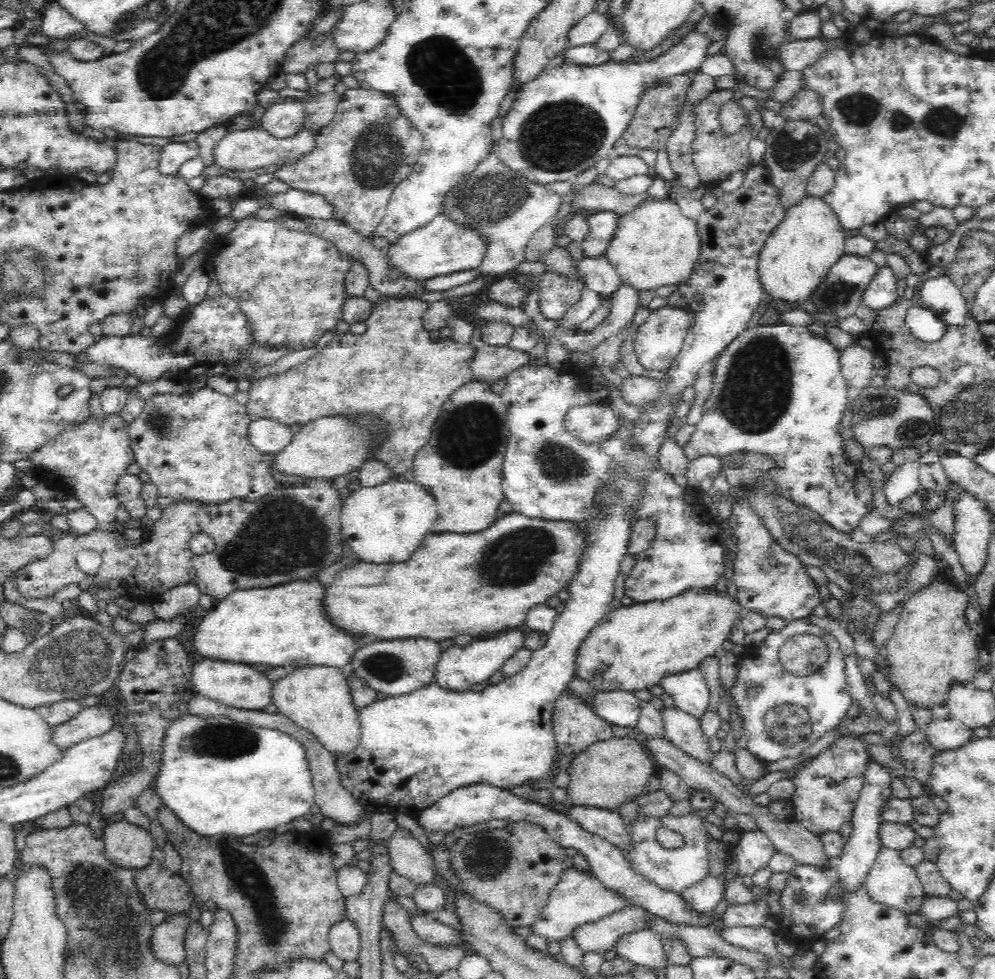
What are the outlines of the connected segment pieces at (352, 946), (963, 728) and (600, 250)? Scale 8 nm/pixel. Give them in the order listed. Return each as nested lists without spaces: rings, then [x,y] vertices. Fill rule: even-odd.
[[[350,920],[340,922],[330,930],[328,943],[332,954],[342,962],[356,962],[359,957],[358,931],[352,927]]]
[[[958,719],[933,720],[923,727],[930,744],[940,752],[954,752],[976,738],[976,734]]]
[[[597,211],[587,218],[588,238],[582,242],[583,255],[602,257],[621,224],[621,215],[615,212]]]

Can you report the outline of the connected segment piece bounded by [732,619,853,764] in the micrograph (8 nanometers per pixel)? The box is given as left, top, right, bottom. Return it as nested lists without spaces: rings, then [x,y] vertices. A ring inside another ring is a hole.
[[[794,620],[778,632],[771,632],[750,652],[750,656],[738,659],[738,676],[736,689],[732,692],[738,698],[738,714],[742,718],[744,728],[748,730],[747,751],[760,763],[776,762],[782,758],[796,757],[816,740],[830,731],[831,728],[846,714],[846,711],[853,702],[852,695],[845,677],[845,664],[843,661],[844,652],[840,649],[838,641],[833,636],[828,636],[820,627],[808,624],[804,620]],[[795,634],[808,634],[816,636],[826,646],[826,660],[820,664],[820,668],[811,674],[793,674],[782,668],[778,658],[779,648],[791,636]],[[751,687],[757,688],[752,698],[748,698],[748,691]]]

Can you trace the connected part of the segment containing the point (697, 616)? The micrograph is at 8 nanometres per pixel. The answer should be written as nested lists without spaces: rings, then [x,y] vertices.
[[[714,590],[711,594],[698,596],[685,593],[668,600],[634,603],[611,609],[583,640],[575,660],[575,676],[598,692],[642,692],[662,685],[668,676],[682,674],[698,668],[706,657],[720,652],[728,644],[731,628],[742,610],[737,601],[727,594]]]

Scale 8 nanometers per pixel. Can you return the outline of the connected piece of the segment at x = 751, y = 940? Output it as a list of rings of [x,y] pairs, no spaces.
[[[734,926],[733,928],[725,928],[721,934],[726,942],[736,948],[760,951],[775,960],[781,958],[774,948],[775,933],[764,926],[755,928]]]

